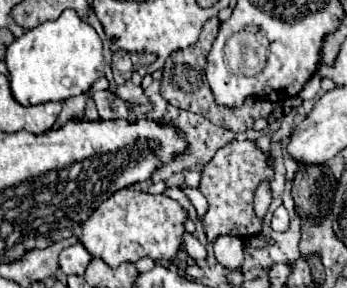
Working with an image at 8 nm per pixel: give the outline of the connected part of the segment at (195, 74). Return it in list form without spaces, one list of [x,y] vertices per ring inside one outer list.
[[[216,17],[208,19],[204,29],[202,29],[202,37],[196,45],[192,45],[190,49],[182,49],[182,51],[176,51],[172,53],[168,59],[166,59],[166,65],[164,65],[164,77],[160,81],[160,93],[162,97],[174,105],[174,107],[180,107],[180,109],[186,109],[186,111],[192,111],[192,113],[198,113],[198,115],[204,115],[208,121],[212,121],[214,125],[218,127],[224,127],[224,129],[230,129],[236,127],[238,131],[240,129],[252,129],[254,121],[258,117],[262,117],[262,111],[260,111],[260,101],[258,99],[246,99],[246,103],[238,109],[238,111],[230,111],[226,107],[218,107],[210,95],[210,87],[206,83],[206,77],[204,77],[204,69],[206,69],[206,57],[210,53],[210,43],[214,43],[216,39],[216,33],[218,33],[218,25],[220,21]]]

